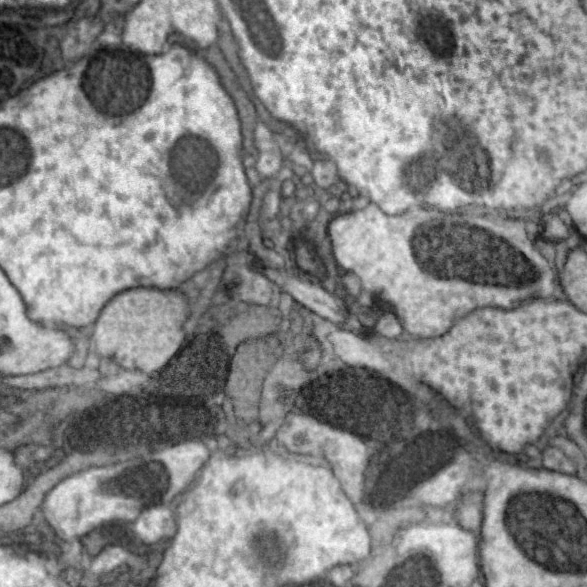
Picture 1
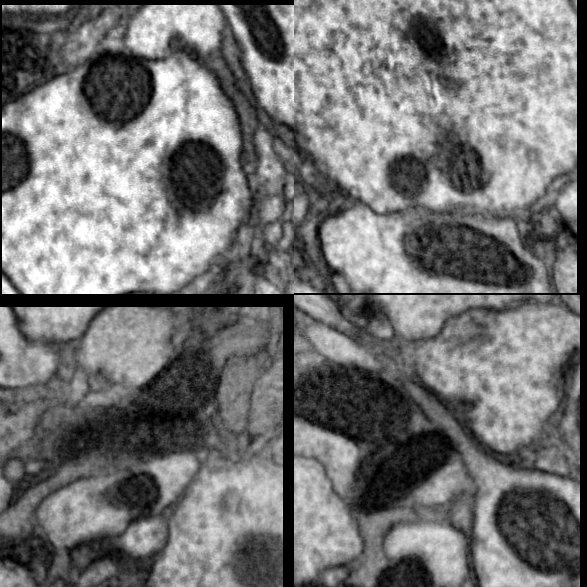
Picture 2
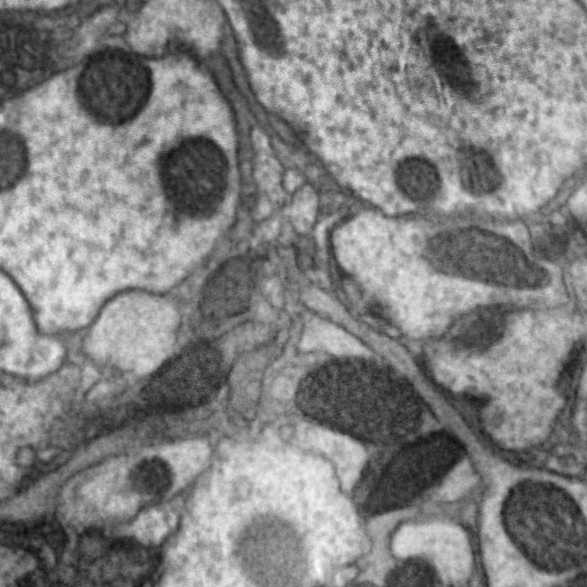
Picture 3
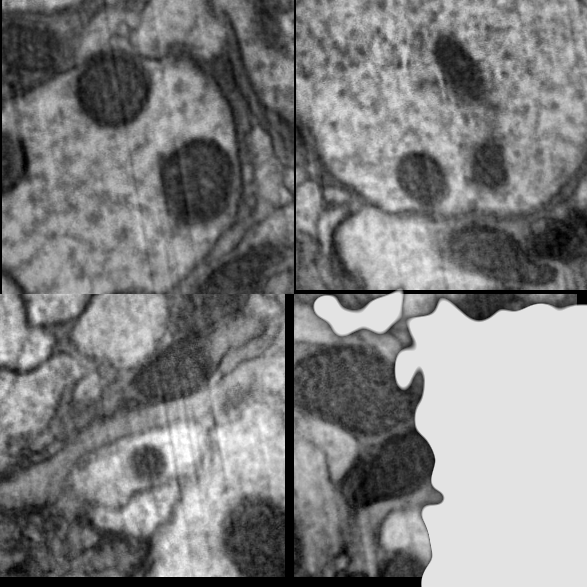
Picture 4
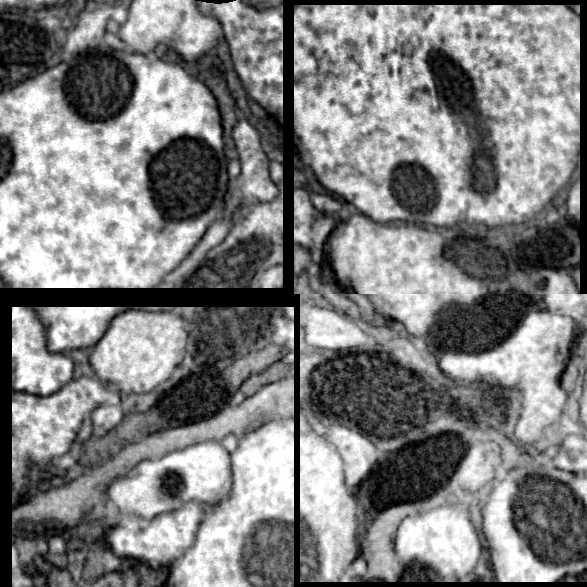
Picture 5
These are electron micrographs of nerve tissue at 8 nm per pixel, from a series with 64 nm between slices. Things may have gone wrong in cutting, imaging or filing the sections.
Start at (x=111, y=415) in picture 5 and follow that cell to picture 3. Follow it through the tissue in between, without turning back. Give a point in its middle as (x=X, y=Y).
(x=103, y=389)

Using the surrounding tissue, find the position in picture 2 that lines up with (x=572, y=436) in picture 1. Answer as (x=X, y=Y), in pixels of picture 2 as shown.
(x=564, y=437)

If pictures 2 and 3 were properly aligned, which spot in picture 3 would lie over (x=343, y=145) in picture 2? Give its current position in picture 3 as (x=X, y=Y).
(x=353, y=146)

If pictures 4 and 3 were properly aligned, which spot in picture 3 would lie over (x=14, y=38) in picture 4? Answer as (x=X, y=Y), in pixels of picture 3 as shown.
(x=12, y=38)

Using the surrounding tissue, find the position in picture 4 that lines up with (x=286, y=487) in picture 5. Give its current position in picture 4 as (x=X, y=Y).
(x=265, y=463)

